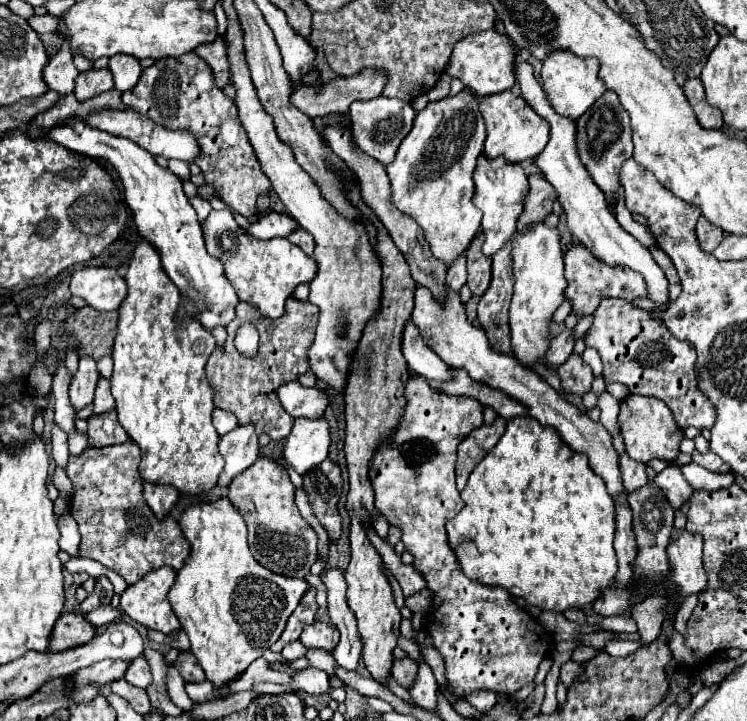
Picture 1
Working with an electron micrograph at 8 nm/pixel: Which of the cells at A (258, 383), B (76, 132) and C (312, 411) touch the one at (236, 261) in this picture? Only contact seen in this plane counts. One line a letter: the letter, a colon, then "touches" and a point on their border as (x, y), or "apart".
A: touches (260, 311)
B: touches (220, 262)
C: apart

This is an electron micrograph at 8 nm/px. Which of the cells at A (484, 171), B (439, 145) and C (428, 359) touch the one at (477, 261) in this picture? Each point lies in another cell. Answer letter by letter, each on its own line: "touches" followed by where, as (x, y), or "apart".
A: touches (482, 245)
B: touches (471, 240)
C: apart

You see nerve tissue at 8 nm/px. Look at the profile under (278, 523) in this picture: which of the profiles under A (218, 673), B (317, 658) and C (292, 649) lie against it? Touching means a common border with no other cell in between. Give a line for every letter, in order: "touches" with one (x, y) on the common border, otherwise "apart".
A: touches (250, 549)
B: apart
C: apart

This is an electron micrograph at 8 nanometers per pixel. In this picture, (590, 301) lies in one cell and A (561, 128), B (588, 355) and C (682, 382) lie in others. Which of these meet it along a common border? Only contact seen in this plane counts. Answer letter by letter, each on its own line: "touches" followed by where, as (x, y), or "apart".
A: touches (614, 266)
B: apart
C: touches (611, 297)

